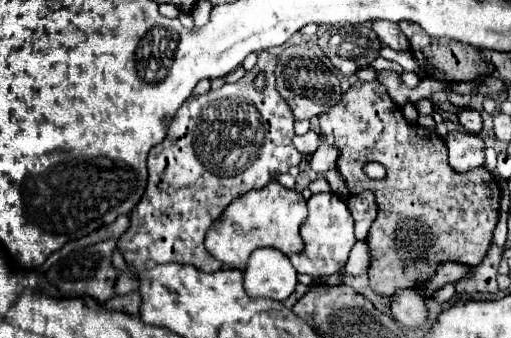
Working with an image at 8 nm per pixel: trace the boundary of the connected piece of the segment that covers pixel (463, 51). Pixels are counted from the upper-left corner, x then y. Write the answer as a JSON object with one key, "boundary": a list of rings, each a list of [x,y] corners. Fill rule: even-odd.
{"boundary":[[[399,22],[399,26],[409,40],[411,54],[419,62],[419,70],[425,72],[429,78],[445,80],[445,82],[471,82],[471,80],[477,80],[477,78],[493,72],[493,66],[489,62],[483,62],[479,58],[479,52],[473,46],[465,46],[465,44],[453,42],[453,40],[437,40],[433,36],[427,36],[413,22]]]}

